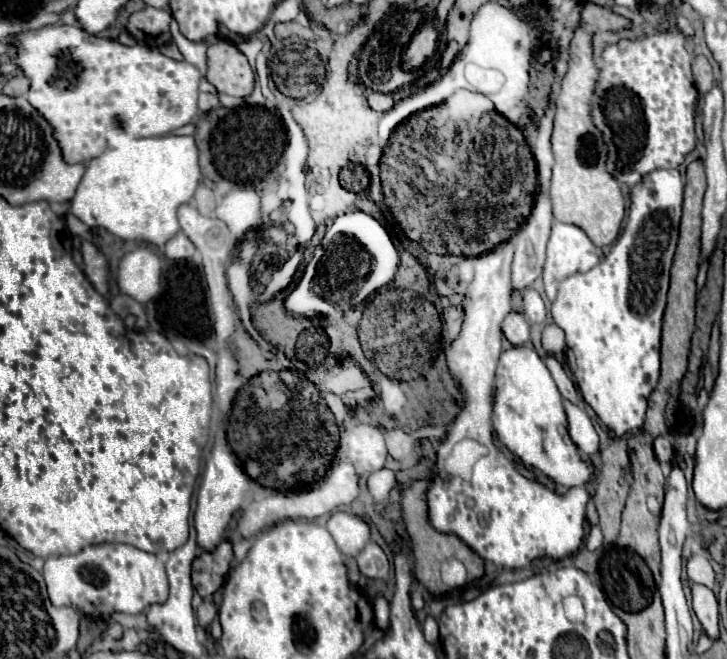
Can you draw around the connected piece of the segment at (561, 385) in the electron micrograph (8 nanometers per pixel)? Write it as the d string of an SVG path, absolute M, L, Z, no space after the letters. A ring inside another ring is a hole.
M552 357L546 359L546 367L550 369L550 373L552 373L552 377L554 377L554 381L556 381L556 385L560 389L560 393L562 393L562 397L568 399L574 405L580 405L582 403L582 397L578 395L578 389L574 385L574 381L566 375L564 367L556 359L552 359Z

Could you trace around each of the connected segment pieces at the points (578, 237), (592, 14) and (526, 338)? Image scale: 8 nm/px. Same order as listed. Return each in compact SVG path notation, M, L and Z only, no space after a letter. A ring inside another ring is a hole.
M560 221L552 225L544 265L546 287L560 283L576 271L590 271L598 261L598 247L588 239L588 235L580 227Z
M586 3L584 11L582 11L582 23L588 25L590 29L598 29L598 31L620 31L620 29L630 29L630 19L620 17L618 13L606 9L606 7L598 7L594 3Z
M514 311L508 313L508 317L502 321L502 331L504 331L504 337L510 341L510 345L514 347L522 347L530 343L530 327L524 315L520 313L514 313Z

